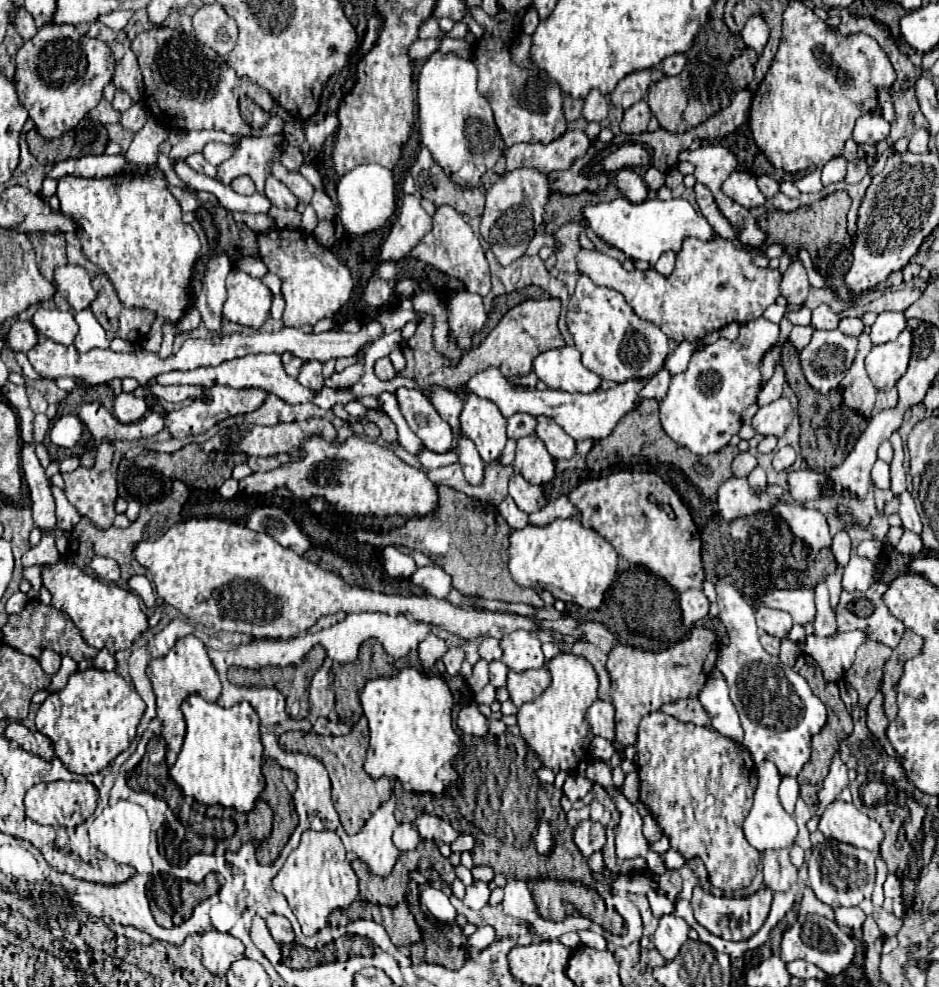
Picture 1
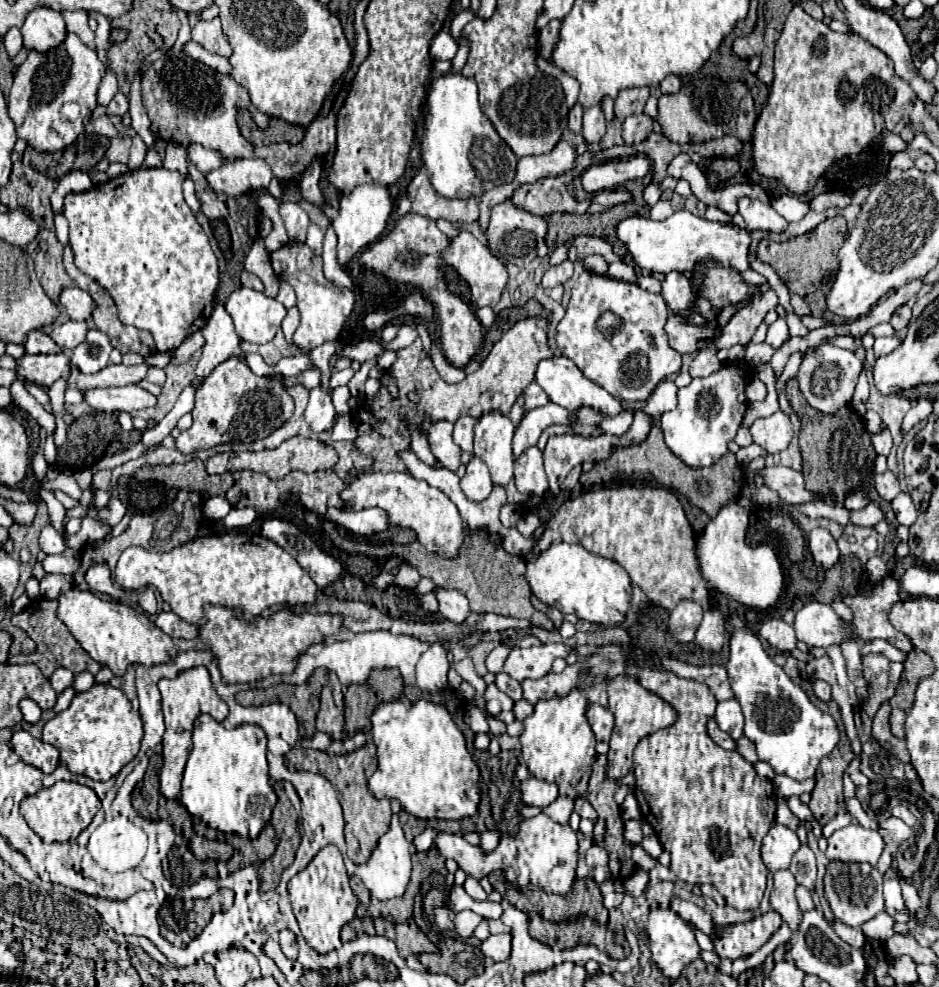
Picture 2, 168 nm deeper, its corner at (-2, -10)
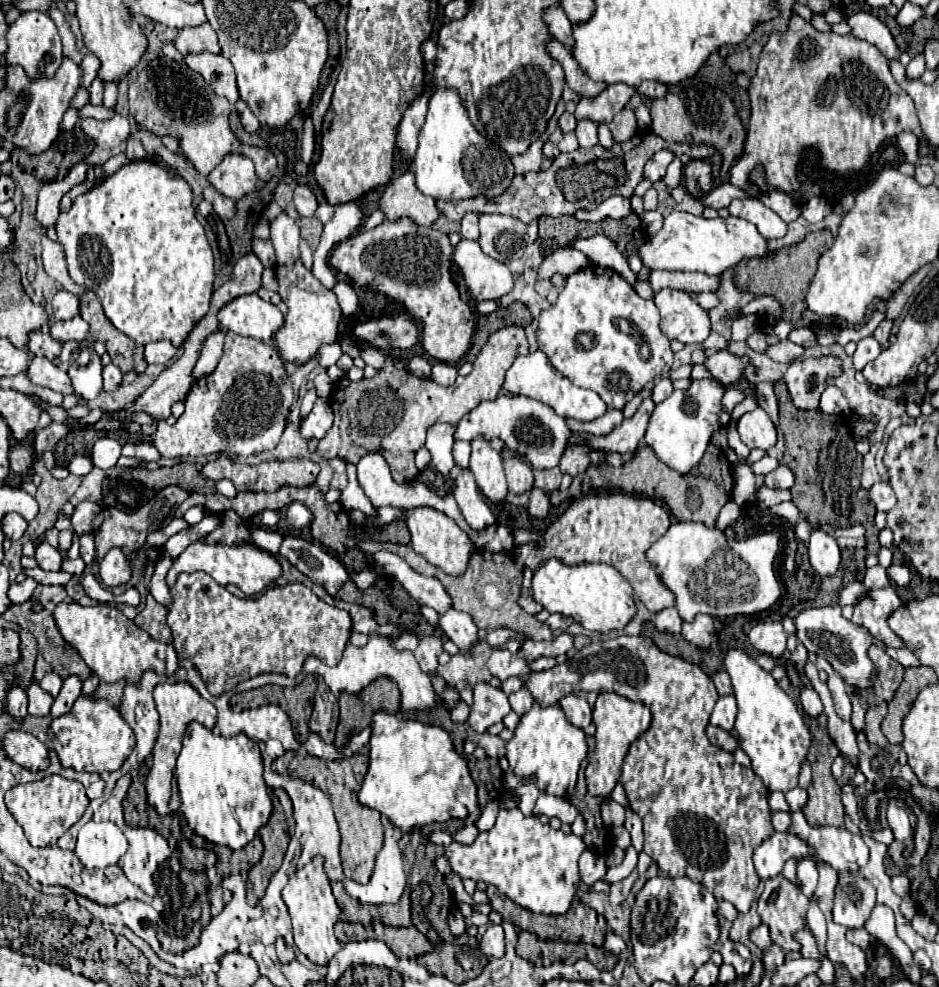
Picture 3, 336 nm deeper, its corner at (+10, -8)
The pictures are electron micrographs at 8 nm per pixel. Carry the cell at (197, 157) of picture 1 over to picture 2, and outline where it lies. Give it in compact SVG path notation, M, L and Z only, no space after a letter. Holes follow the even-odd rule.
M236 159L206 173L208 185L228 197L238 197L246 191L268 187L272 169L264 159Z

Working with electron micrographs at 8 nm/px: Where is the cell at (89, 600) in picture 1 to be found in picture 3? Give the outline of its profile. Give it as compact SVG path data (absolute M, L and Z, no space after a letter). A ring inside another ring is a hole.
M60 603L54 609L56 625L62 637L82 655L84 663L104 683L128 681L140 685L144 671L172 676L179 668L178 654L172 644L154 641L146 631L136 627L124 613L110 605L82 607L78 603Z

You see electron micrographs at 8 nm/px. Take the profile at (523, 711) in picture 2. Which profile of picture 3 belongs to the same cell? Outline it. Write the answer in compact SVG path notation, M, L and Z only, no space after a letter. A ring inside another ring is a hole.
M524 685L520 691L512 693L508 699L510 699L510 707L512 707L518 715L524 715L524 713L532 707L532 703L534 703L534 699L532 699L532 695L530 695L530 691L528 691L526 685Z

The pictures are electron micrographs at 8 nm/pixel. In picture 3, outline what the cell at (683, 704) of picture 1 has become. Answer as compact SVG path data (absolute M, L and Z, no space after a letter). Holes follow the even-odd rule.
M708 725L706 733L708 733L708 739L710 739L712 745L718 745L718 747L722 747L728 753L734 753L736 751L738 741L728 731L724 731L724 729L716 727L716 725Z

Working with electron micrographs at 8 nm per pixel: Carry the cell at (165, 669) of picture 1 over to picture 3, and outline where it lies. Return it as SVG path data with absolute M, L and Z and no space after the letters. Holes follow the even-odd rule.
M162 683L154 689L154 701L160 713L160 735L154 745L154 765L148 773L146 779L146 793L148 793L148 803L160 813L160 815L170 815L180 809L180 793L176 787L174 779L174 767L176 767L176 757L182 747L182 737L186 727L192 721L198 721L206 725L206 729L214 729L216 725L216 707L208 703L206 699L200 697L200 693L190 685L190 683Z

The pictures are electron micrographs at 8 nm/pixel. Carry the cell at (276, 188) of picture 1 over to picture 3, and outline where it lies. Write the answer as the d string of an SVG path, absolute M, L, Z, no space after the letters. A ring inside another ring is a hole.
M280 213L270 223L270 239L280 265L292 265L300 259L300 251L298 251L300 229L296 221L290 219L286 213Z

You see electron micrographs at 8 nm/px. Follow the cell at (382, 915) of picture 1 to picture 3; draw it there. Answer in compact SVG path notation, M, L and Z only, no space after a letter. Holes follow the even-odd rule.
M374 922L373 931L375 938L386 943L396 957L420 957L434 951L430 941L416 927L390 927Z

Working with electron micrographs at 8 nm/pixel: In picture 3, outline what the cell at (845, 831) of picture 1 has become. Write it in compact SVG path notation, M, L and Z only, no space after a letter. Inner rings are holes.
M800 811L792 813L790 833L808 841L820 861L828 863L836 871L858 871L868 863L868 847L860 835L850 833L844 827L810 827Z

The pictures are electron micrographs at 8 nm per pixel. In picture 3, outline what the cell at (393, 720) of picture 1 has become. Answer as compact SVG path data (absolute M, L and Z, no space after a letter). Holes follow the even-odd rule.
M376 713L370 737L370 767L364 777L362 789L358 793L358 801L370 809L386 815L392 825L400 831L412 831L414 827L424 827L434 821L448 821L452 817L466 819L478 807L476 801L476 785L470 777L468 765L464 757L454 751L450 735L436 725L424 725L420 721L400 721L390 713Z

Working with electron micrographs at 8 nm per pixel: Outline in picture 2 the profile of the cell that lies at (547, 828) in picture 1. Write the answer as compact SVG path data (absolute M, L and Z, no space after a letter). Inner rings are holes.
M540 813L532 819L524 819L520 823L518 835L516 837L504 835L500 839L500 845L492 853L482 853L480 847L466 843L462 835L454 833L438 833L434 845L446 859L454 859L460 865L460 869L464 869L468 875L476 879L486 877L494 869L504 869L506 881L518 887L532 883L548 893L566 895L576 877L576 861L578 861L576 833L570 829L570 825L560 825L552 821L546 813Z

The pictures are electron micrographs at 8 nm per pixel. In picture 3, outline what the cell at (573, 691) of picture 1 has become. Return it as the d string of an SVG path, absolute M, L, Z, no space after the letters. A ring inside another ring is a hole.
M532 705L528 713L522 715L520 725L514 731L514 739L506 745L506 759L510 761L512 771L522 777L534 777L534 783L540 791L546 791L556 797L570 797L576 787L576 775L580 763L586 757L586 735L582 729L568 723L560 705L540 707Z

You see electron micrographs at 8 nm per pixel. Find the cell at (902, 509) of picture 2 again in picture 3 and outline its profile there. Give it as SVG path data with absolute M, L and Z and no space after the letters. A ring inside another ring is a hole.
M884 481L874 483L868 489L868 493L870 493L870 499L874 501L874 505L876 505L878 511L884 511L886 513L886 511L890 511L896 505L896 495L894 495L892 487L888 483L884 483Z

